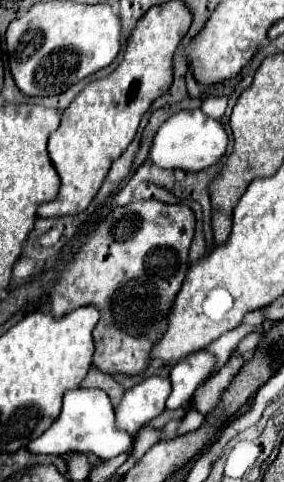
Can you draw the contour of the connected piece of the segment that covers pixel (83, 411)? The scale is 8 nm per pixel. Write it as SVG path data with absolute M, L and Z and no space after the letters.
M75 389L65 393L65 403L61 409L61 415L53 425L37 439L33 439L27 449L31 453L43 453L43 455L61 455L69 451L83 451L93 453L99 459L111 459L119 453L129 453L133 449L134 438L115 427L115 413L113 405L105 391L101 389Z

